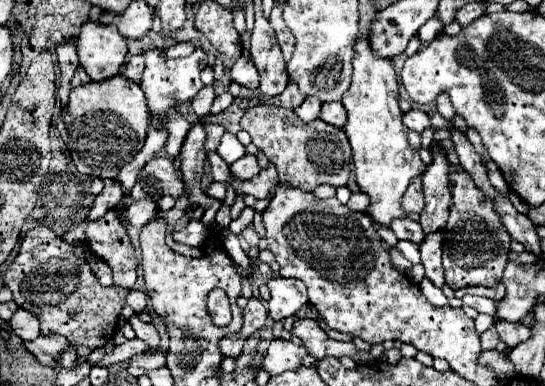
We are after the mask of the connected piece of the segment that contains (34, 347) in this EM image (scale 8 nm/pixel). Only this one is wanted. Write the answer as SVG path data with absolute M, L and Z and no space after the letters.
M40 334L38 338L30 340L30 342L24 342L26 350L44 366L50 366L54 368L54 356L58 356L58 348L62 348L62 344L66 344L68 340L64 336L44 336Z

